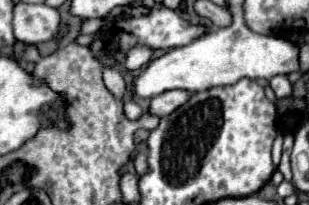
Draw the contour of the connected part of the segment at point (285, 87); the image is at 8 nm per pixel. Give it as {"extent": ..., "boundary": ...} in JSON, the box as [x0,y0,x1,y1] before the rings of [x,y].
{"extent":[270,76,292,98],"boundary":[[[274,76],[270,80],[270,86],[272,86],[276,98],[290,98],[292,96],[292,84],[290,84],[288,76]]]}

